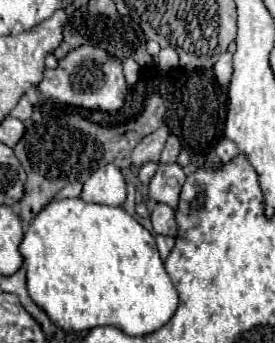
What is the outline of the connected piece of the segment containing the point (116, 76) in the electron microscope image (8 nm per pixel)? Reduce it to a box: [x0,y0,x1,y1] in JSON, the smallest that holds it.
[38,46,130,112]

